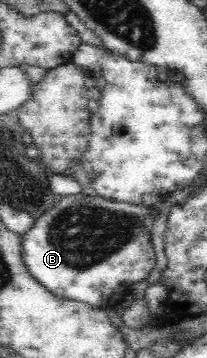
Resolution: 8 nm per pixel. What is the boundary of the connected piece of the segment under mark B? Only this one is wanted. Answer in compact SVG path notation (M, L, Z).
M85 194L59 200L57 206L43 218L37 218L35 226L23 236L23 261L27 270L55 296L82 302L92 310L103 309L117 292L123 292L131 284L147 278L155 266L155 253L149 244L149 232L154 220L148 209L149 206L111 202L101 196L91 198Z

